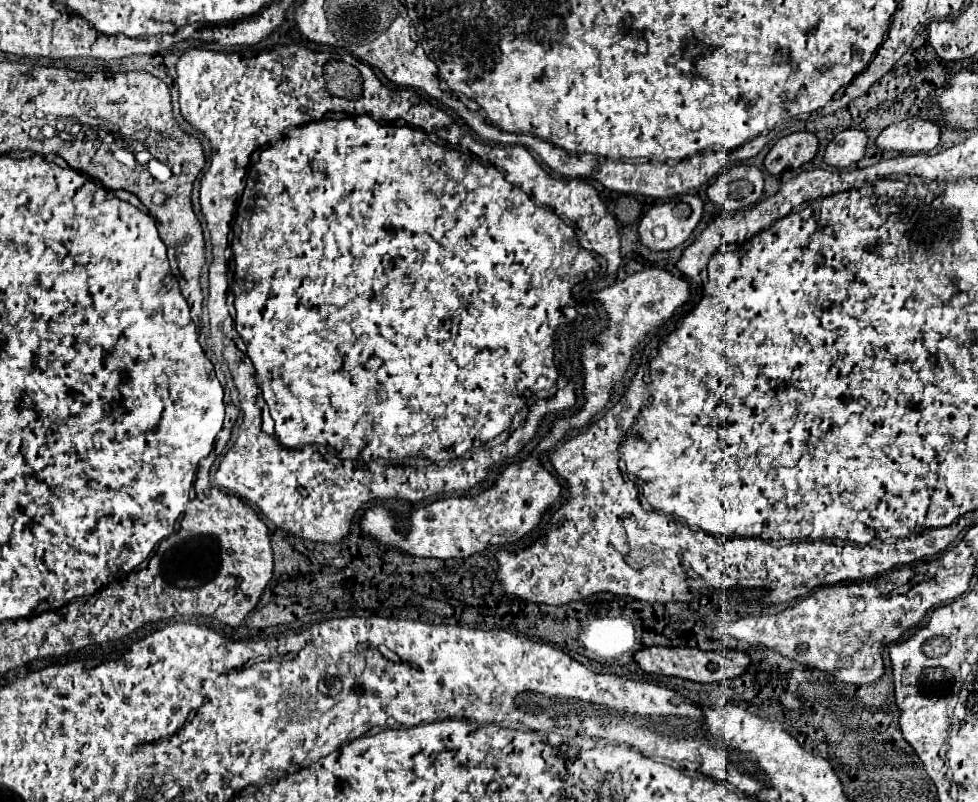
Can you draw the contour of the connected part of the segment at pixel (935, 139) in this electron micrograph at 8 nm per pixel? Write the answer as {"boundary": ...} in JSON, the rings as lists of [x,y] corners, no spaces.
{"boundary":[[[907,119],[885,127],[875,139],[875,149],[897,153],[927,153],[939,143],[939,133],[939,125],[931,119]]]}

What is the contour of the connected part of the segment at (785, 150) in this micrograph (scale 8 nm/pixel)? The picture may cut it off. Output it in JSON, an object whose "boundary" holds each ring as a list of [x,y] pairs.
{"boundary":[[[791,133],[781,137],[765,157],[765,169],[771,175],[785,173],[789,169],[799,169],[803,163],[811,161],[817,153],[817,137],[813,133]]]}

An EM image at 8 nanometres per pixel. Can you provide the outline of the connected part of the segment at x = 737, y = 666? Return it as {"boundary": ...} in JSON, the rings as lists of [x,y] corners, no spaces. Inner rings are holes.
{"boundary":[[[645,647],[633,655],[635,663],[639,665],[641,671],[645,673],[655,673],[655,675],[669,675],[669,677],[683,677],[699,683],[711,683],[711,681],[725,681],[741,675],[747,665],[749,657],[741,651],[701,651],[701,649],[689,649],[689,647]]]}

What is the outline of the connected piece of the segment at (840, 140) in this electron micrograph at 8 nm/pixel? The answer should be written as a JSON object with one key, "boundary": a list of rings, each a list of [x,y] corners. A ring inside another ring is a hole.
{"boundary":[[[847,129],[839,133],[833,141],[829,141],[823,161],[831,167],[851,167],[855,165],[863,153],[865,153],[865,143],[867,143],[867,133],[857,131],[857,129]]]}

